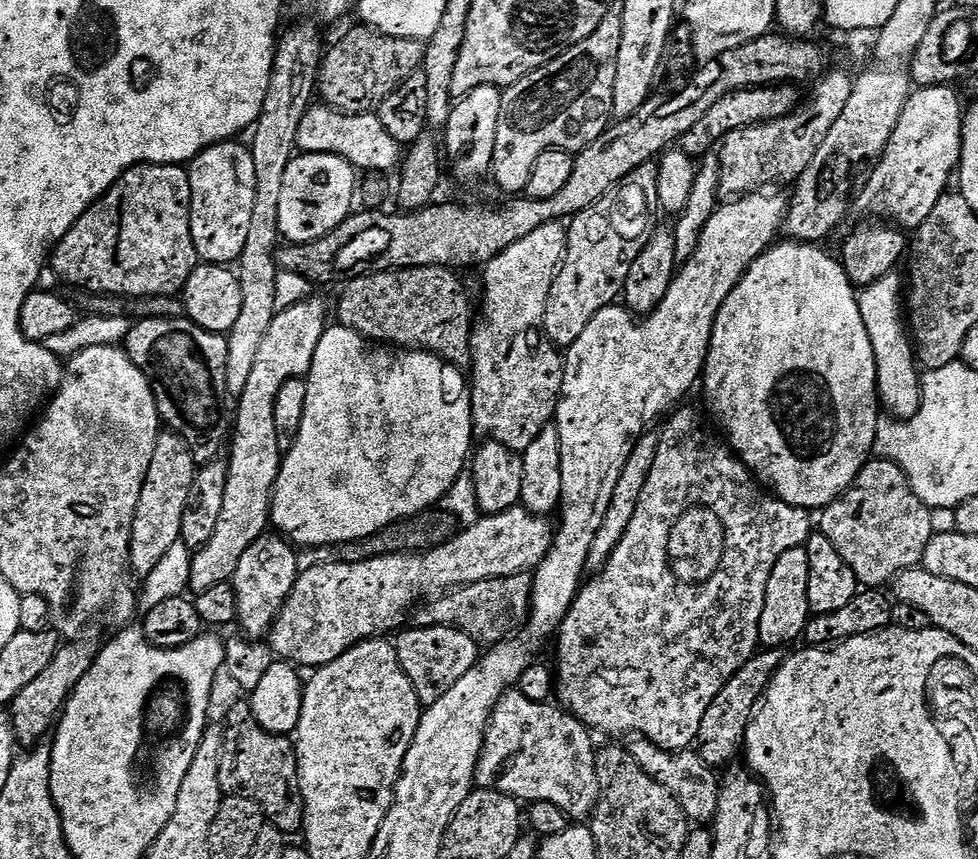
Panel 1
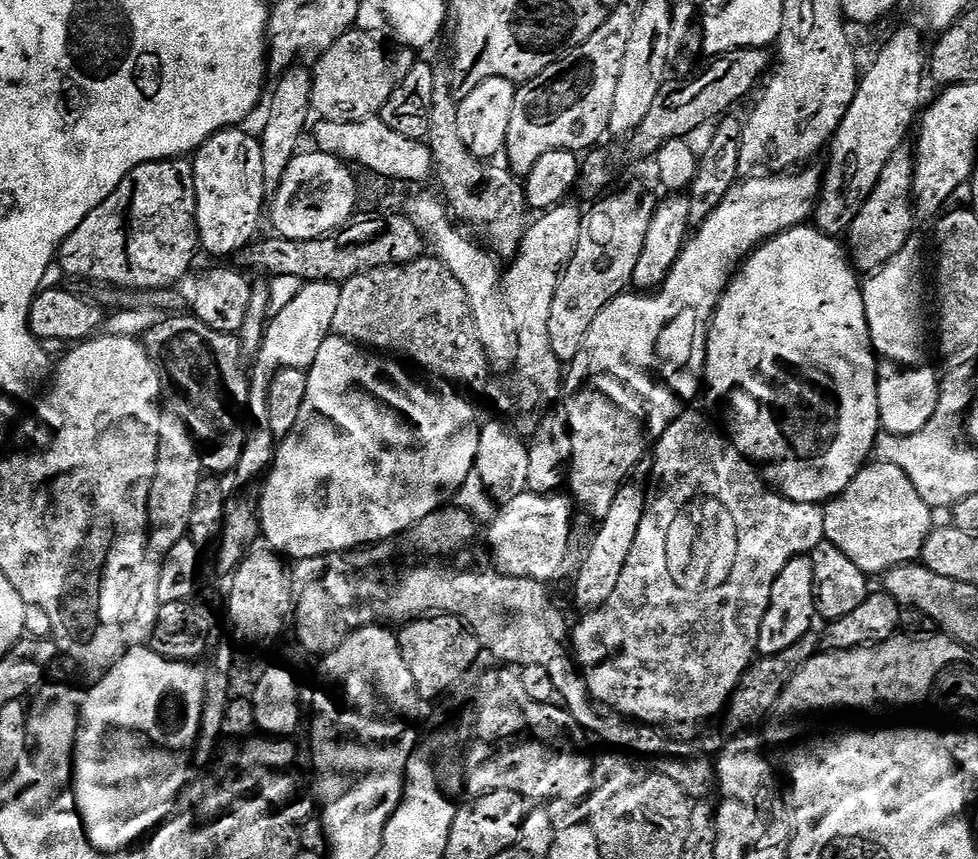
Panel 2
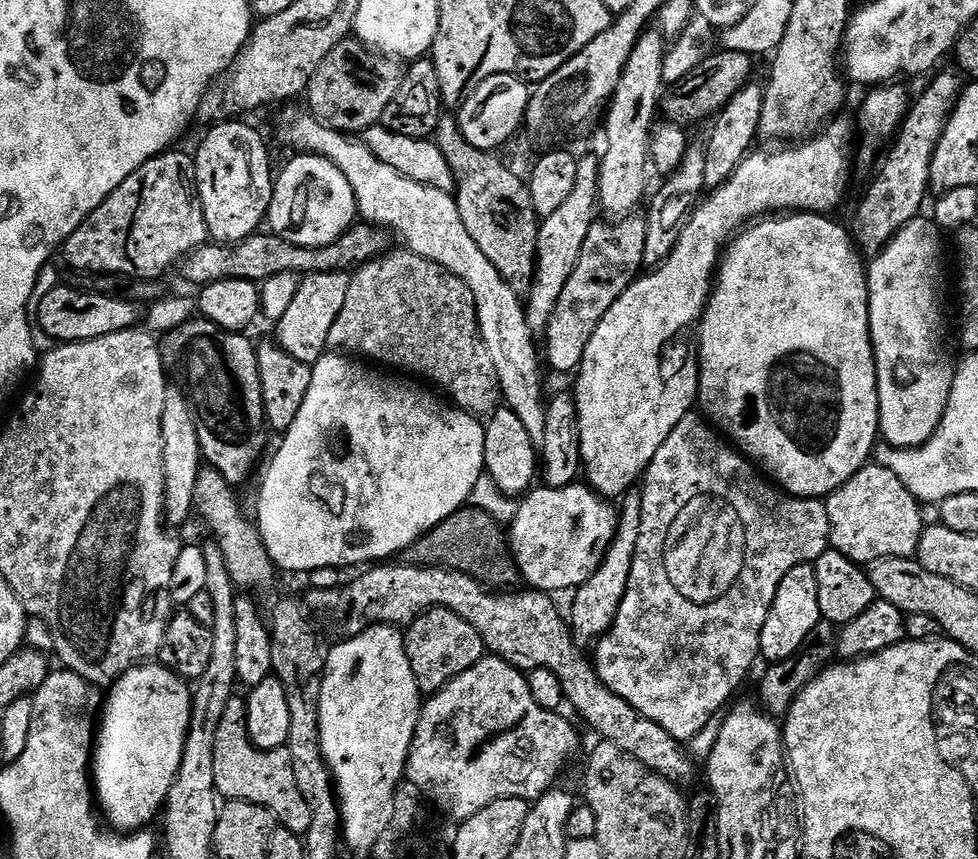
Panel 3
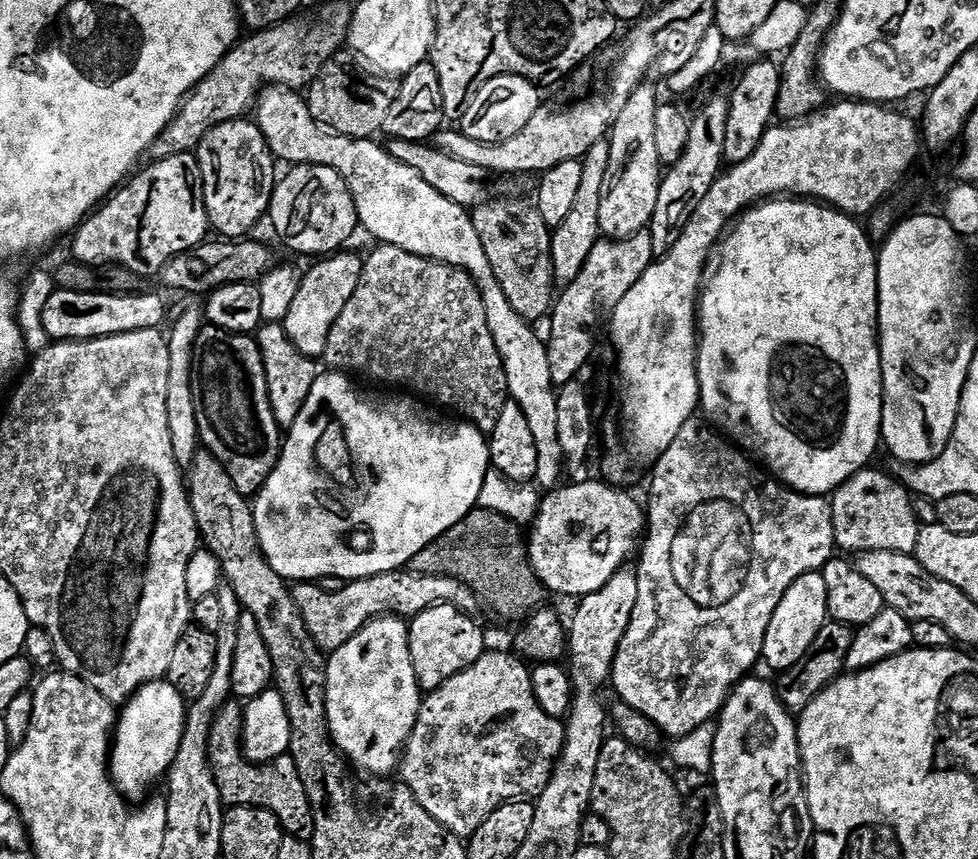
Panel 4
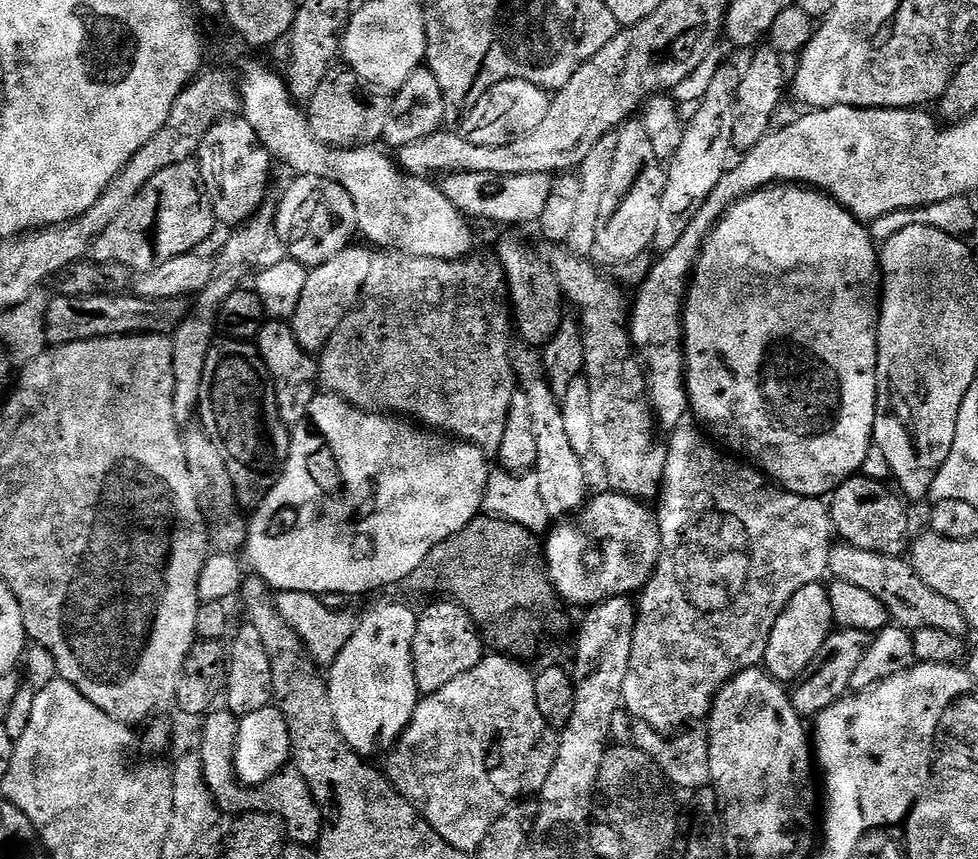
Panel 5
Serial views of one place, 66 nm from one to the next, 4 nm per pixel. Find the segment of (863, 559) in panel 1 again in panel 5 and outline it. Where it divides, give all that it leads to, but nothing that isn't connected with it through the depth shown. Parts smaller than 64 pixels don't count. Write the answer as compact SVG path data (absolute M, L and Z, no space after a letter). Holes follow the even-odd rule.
M857 474L852 479L845 480L835 492L831 493L830 511L835 535L845 543L864 550L889 554L903 553L904 543L906 543L905 548L909 543L905 501L895 491L892 493L882 481L871 480L864 475Z

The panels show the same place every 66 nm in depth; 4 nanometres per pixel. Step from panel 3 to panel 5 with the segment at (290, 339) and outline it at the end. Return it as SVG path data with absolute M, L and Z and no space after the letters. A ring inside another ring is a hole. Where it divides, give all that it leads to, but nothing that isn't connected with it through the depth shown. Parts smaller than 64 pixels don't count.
M353 243L338 254L334 254L334 258L315 265L308 273L305 290L290 317L292 329L307 352L313 354L323 352L334 330L338 330L340 323L360 299L360 290L366 282L366 274L370 274L374 252L371 247L359 243Z

